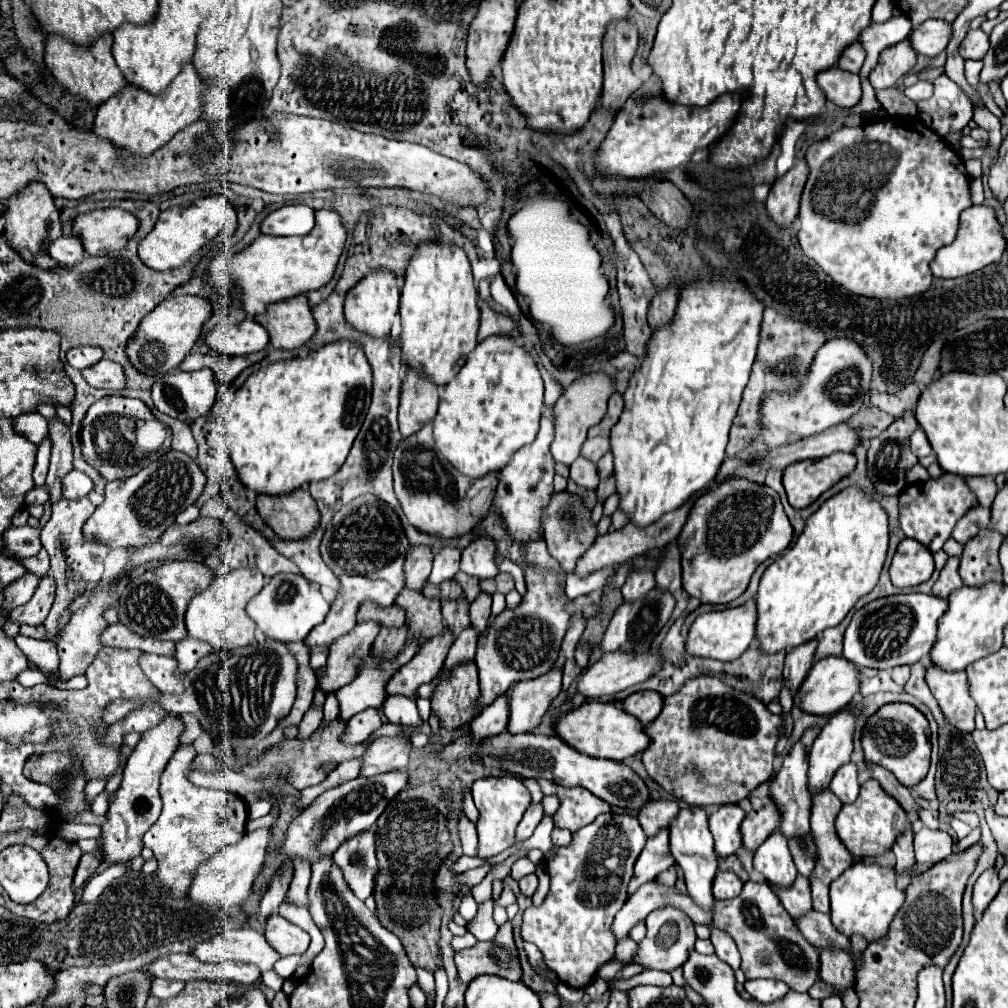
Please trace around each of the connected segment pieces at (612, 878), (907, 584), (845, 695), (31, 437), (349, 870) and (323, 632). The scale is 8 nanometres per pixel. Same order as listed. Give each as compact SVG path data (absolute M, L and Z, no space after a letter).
M611 810L607 814L599 814L591 824L573 834L573 840L565 848L555 848L553 856L547 858L545 868L551 876L551 888L545 902L537 908L531 906L523 914L521 934L525 942L533 942L545 956L545 964L557 972L559 980L573 988L585 988L593 978L599 966L615 956L615 936L611 932L611 924L615 914L621 910L625 900L629 898L627 886L633 876L633 864L641 854L647 836L637 820L637 816L629 812Z
M905 538L893 556L893 564L889 568L891 580L897 588L911 588L927 582L935 570L933 554L917 540Z
M825 658L813 664L813 668L809 670L809 674L805 676L805 682L801 682L795 698L799 700L799 708L801 712L807 714L815 714L815 716L829 716L837 710L841 710L845 704L849 704L853 700L853 696L859 690L859 680L857 680L857 670L853 664L849 664L849 660L845 658Z
M27 412L27 414L17 416L13 422L13 428L17 434L25 436L35 446L39 446L48 434L48 422L37 412Z
M375 830L359 832L357 836L345 840L333 856L343 870L343 876L353 890L353 894L361 900L369 896L375 884L375 874L379 870L379 862L375 856Z
M363 494L363 496L357 496L355 500L351 500L349 504L341 506L335 512L333 520L327 524L323 540L321 540L321 558L333 570L333 574L339 578L341 588L339 588L339 594L337 594L329 614L325 616L325 620L321 624L317 624L309 632L309 636L305 638L307 646L317 646L317 644L331 646L341 634L350 632L356 624L357 610L363 602L375 602L379 606L393 606L395 598L403 586L413 588L413 590L421 590L431 574L433 552L429 546L413 546L409 554L407 554L407 550L409 550L409 542L407 542L407 536L403 532L403 526L401 526L397 512L389 504L379 500L377 496Z

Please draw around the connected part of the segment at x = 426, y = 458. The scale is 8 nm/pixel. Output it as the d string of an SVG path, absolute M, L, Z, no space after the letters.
M427 422L419 432L399 442L393 462L393 478L395 494L409 522L427 534L435 534L447 540L471 532L473 526L487 516L497 488L495 472L483 478L465 476L435 450L433 422Z

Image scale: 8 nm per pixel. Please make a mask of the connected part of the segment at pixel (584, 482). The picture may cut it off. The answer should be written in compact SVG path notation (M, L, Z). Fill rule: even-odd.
M579 456L569 467L569 478L575 480L579 486L583 488L597 488L599 484L599 474L597 474L597 466L591 464L587 458Z

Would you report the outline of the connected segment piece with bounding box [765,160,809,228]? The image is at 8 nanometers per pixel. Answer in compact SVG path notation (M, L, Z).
M801 160L785 176L775 180L765 206L767 206L769 216L781 228L791 226L791 222L795 220L795 216L799 212L799 200L801 200L801 192L807 182L807 176L809 176L809 166L805 160Z

